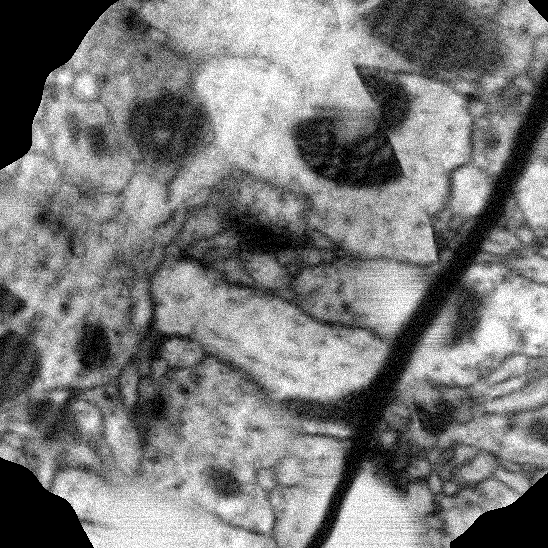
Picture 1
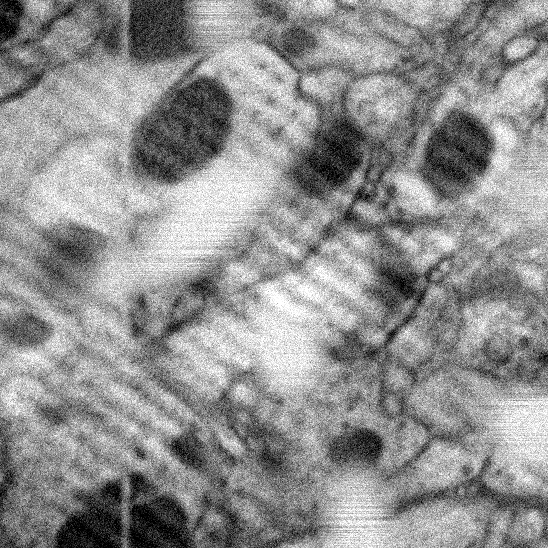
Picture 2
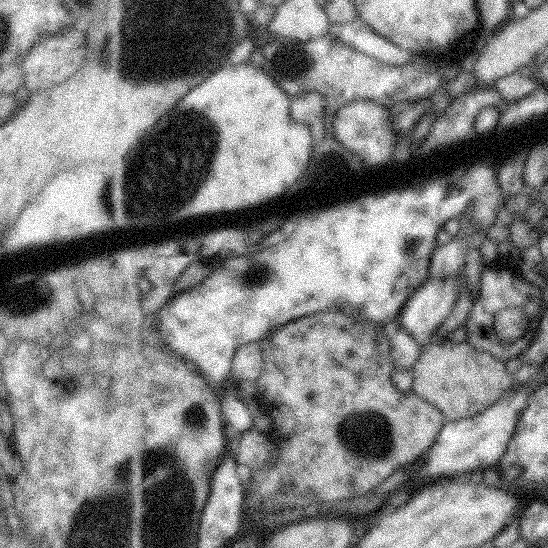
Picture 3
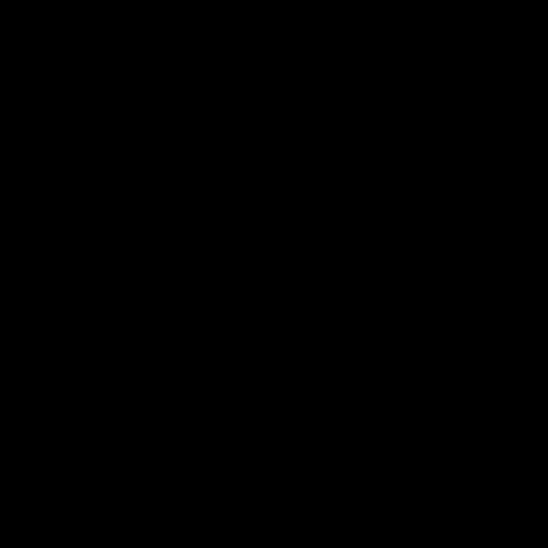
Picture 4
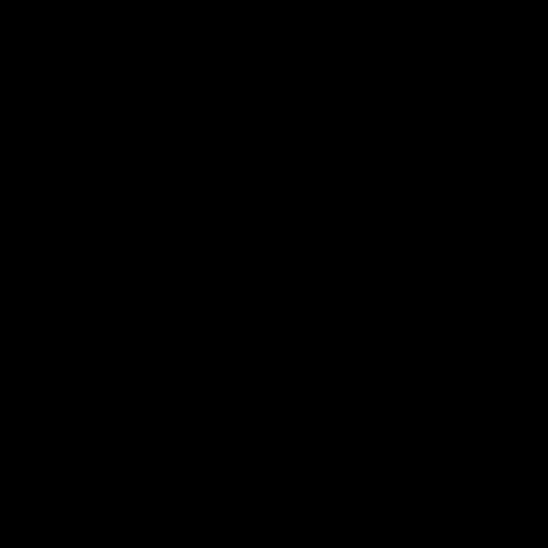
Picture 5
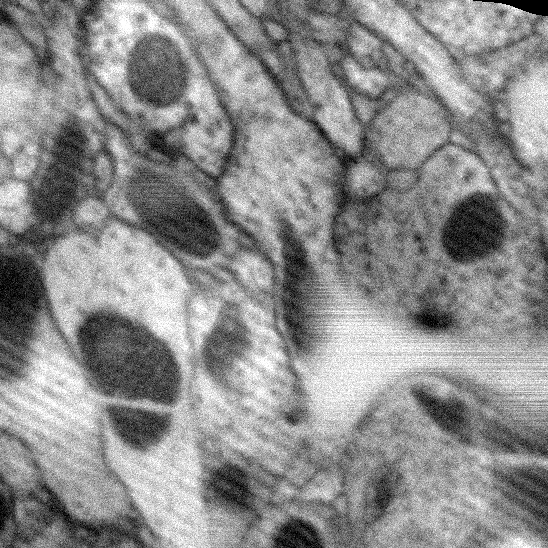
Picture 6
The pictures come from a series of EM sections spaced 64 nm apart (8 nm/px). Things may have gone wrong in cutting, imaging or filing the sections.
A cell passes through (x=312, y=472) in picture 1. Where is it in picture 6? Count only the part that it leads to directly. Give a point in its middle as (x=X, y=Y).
(x=331, y=108)

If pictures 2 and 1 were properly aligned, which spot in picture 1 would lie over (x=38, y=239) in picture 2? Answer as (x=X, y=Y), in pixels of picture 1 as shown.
(x=169, y=90)

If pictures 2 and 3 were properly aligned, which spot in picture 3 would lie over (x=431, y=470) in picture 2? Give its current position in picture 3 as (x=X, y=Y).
(x=444, y=458)

